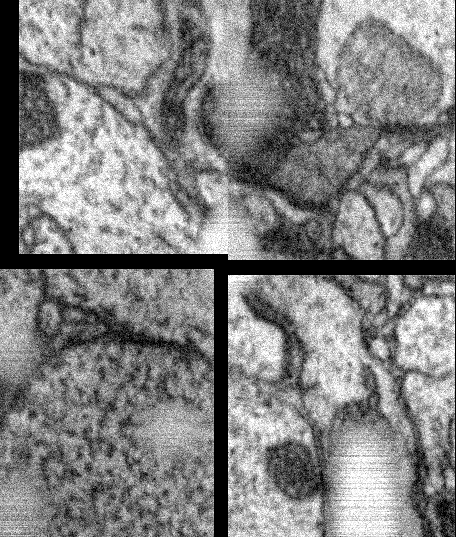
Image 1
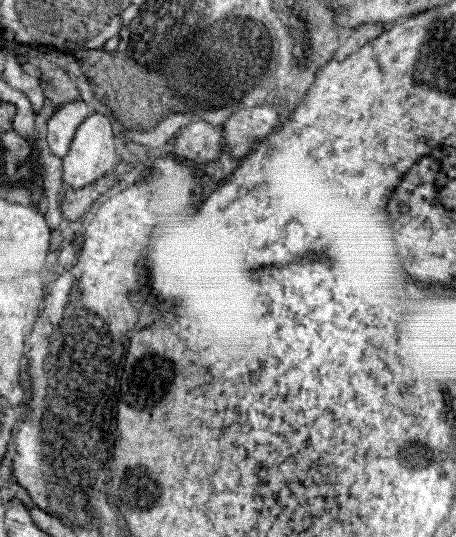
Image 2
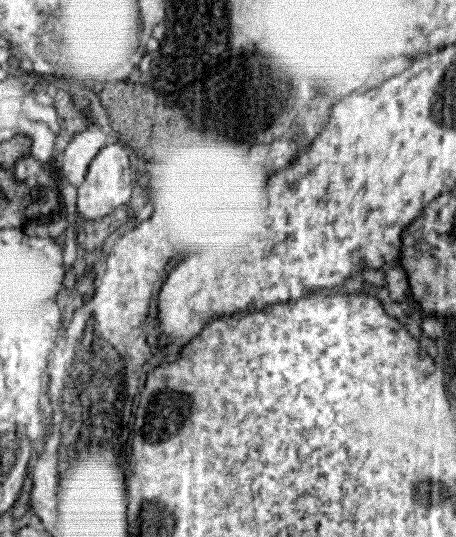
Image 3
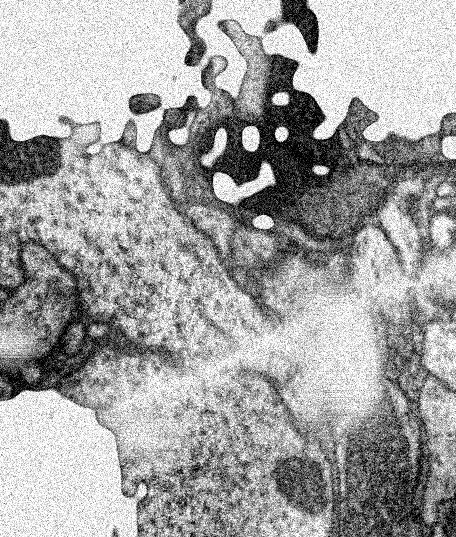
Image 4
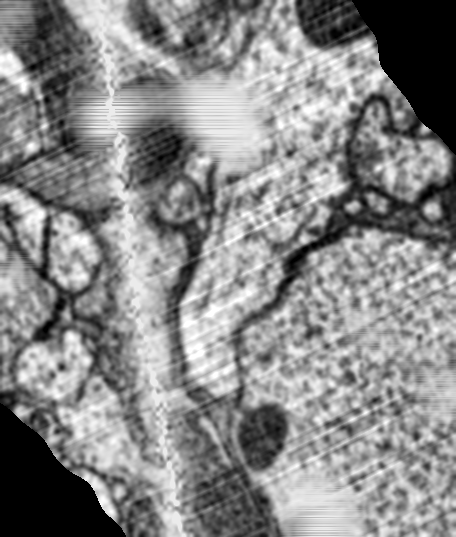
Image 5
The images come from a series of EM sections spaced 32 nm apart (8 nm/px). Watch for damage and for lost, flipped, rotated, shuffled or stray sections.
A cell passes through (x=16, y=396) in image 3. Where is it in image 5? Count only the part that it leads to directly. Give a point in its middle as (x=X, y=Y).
(x=98, y=438)

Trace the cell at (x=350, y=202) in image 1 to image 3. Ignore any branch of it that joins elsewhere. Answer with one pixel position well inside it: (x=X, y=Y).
(x=107, y=183)

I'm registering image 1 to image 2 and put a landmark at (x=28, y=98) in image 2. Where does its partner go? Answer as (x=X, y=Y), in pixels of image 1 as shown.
(x=424, y=178)

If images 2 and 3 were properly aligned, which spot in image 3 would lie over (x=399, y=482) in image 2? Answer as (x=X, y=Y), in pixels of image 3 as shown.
(x=412, y=519)

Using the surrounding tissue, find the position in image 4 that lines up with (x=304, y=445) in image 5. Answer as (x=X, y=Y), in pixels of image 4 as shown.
(x=267, y=512)

